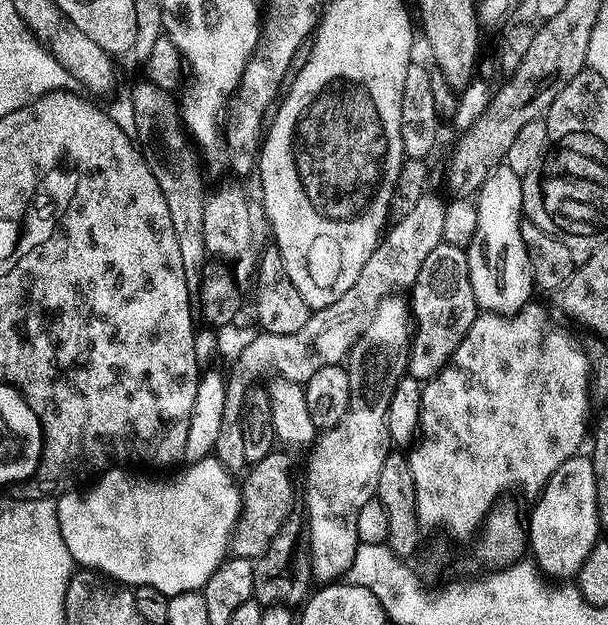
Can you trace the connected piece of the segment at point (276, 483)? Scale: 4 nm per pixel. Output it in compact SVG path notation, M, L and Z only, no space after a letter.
M274 450L259 463L252 465L241 482L241 513L233 533L231 550L234 555L256 560L265 554L273 538L288 523L293 510L293 464L286 451Z

